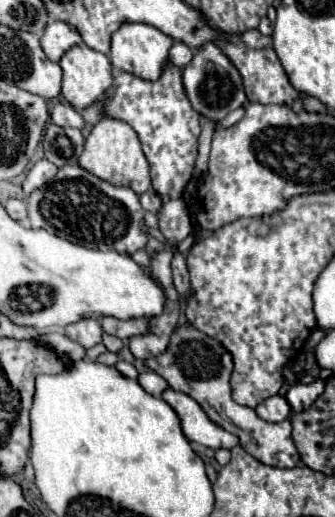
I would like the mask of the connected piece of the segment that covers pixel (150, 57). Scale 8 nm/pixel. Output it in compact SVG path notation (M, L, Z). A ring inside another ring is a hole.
M125 22L111 38L111 64L119 70L129 70L131 74L137 74L141 78L159 78L161 76L161 66L165 66L169 48L173 46L174 40L171 36L163 34L151 24L141 24L141 22Z

